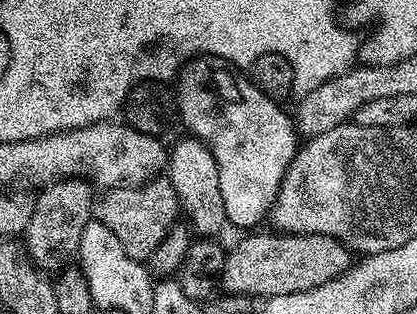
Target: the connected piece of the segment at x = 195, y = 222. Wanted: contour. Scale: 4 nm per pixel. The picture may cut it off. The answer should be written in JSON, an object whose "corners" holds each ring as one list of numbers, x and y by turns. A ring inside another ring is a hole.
{"corners":[[194,136,186,137,170,149,167,178,177,192,177,203,189,227,198,237,217,238,227,228,223,190,219,190,219,166,201,140]]}

